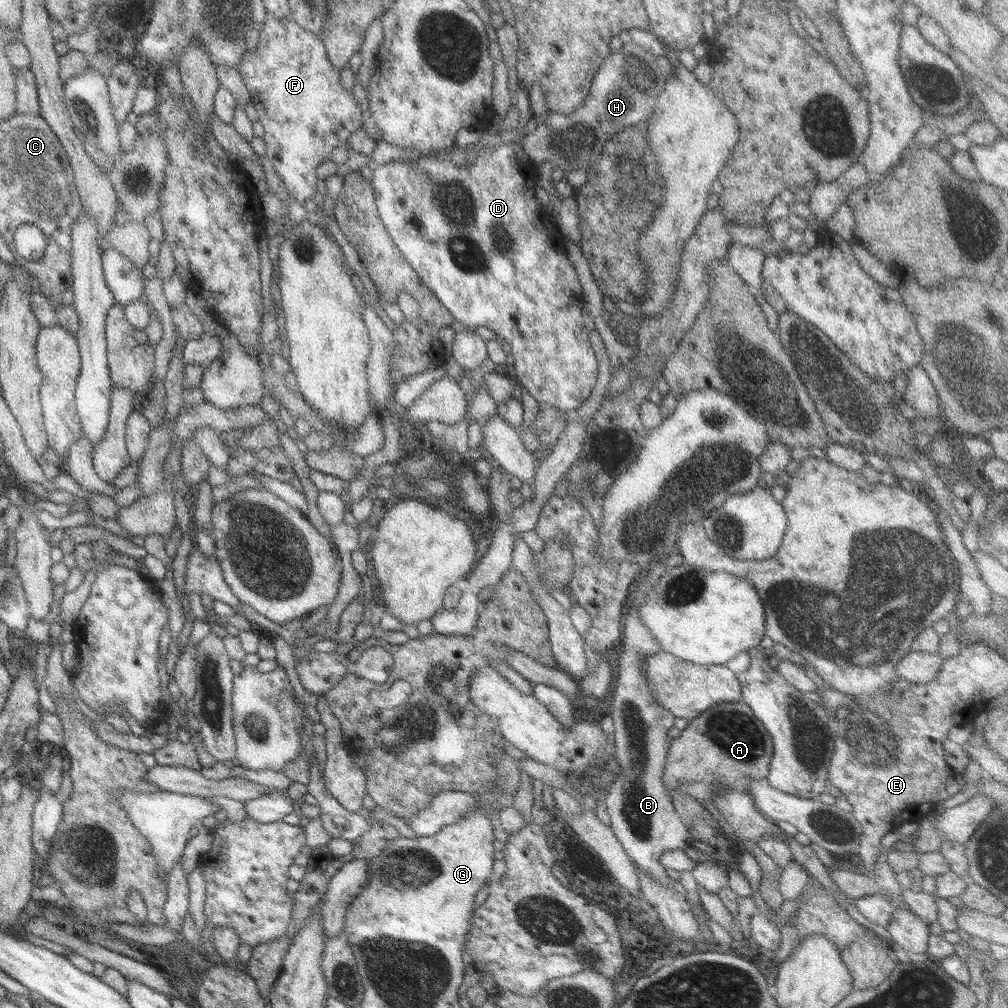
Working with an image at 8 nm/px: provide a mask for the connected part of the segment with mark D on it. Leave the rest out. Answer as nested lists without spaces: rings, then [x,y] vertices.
[[[519,142],[490,145],[476,153],[475,161],[471,165],[455,167],[447,152],[429,154],[426,157],[414,155],[409,162],[389,161],[383,164],[374,164],[370,168],[370,187],[373,191],[374,204],[379,220],[385,232],[405,259],[405,262],[417,273],[419,280],[433,293],[437,302],[452,316],[453,320],[465,324],[469,330],[477,326],[485,326],[495,335],[509,344],[513,357],[513,366],[510,368],[510,377],[516,386],[523,386],[538,406],[551,406],[555,410],[569,412],[580,407],[591,394],[591,388],[597,378],[597,363],[593,349],[587,338],[588,331],[581,319],[582,297],[578,276],[567,260],[564,251],[565,237],[562,236],[548,211],[543,210],[535,202],[535,183],[537,182],[537,166],[531,162],[522,151]]]

